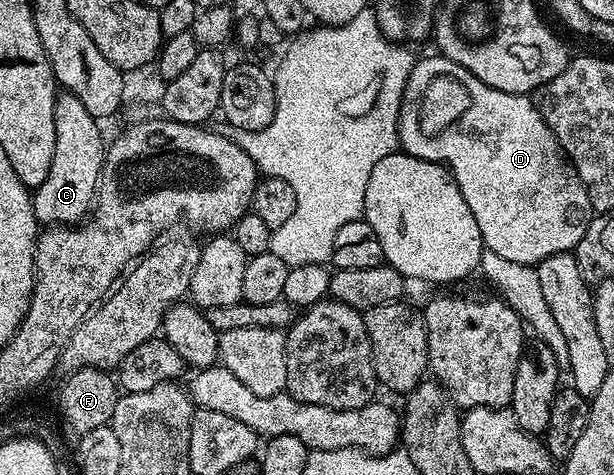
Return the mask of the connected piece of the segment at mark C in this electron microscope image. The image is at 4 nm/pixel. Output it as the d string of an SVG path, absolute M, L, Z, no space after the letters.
M66 91L60 92L53 107L55 150L53 163L45 183L34 190L35 217L40 226L74 225L90 214L95 203L95 192L103 166L105 140L99 130L100 122L85 111L81 99Z

